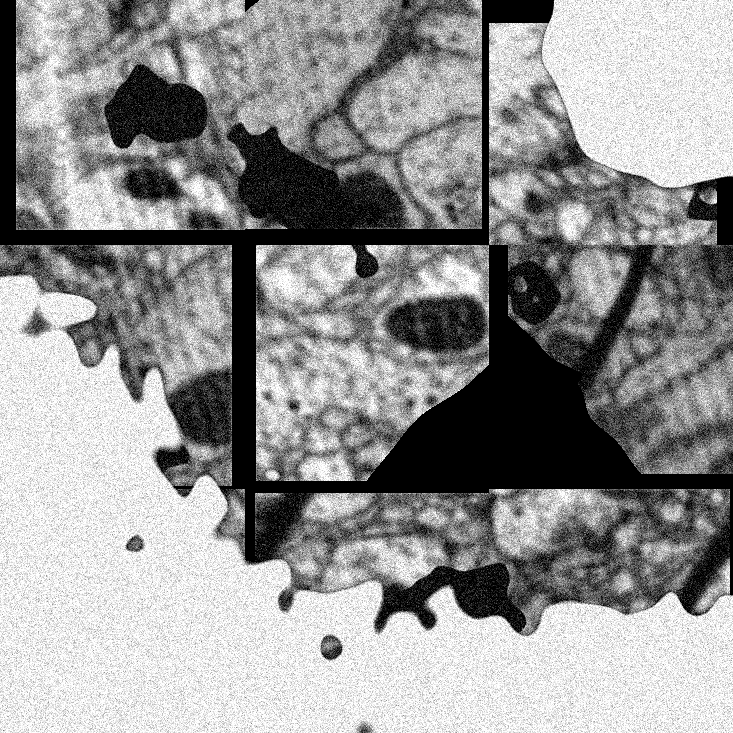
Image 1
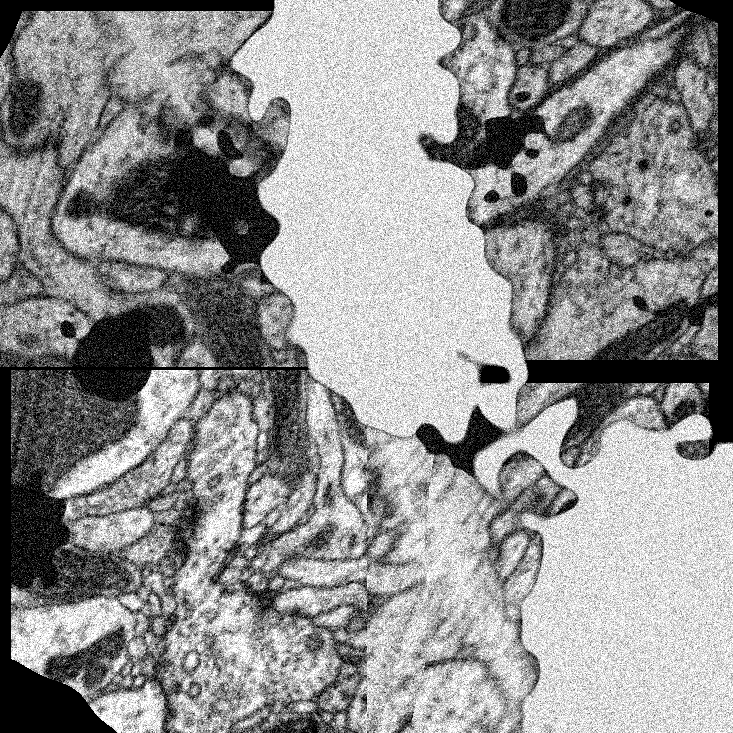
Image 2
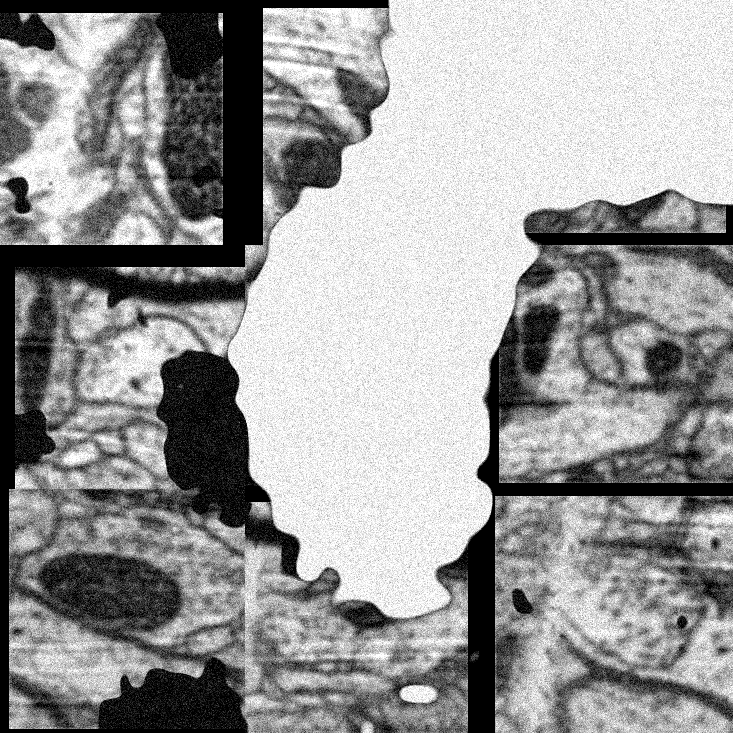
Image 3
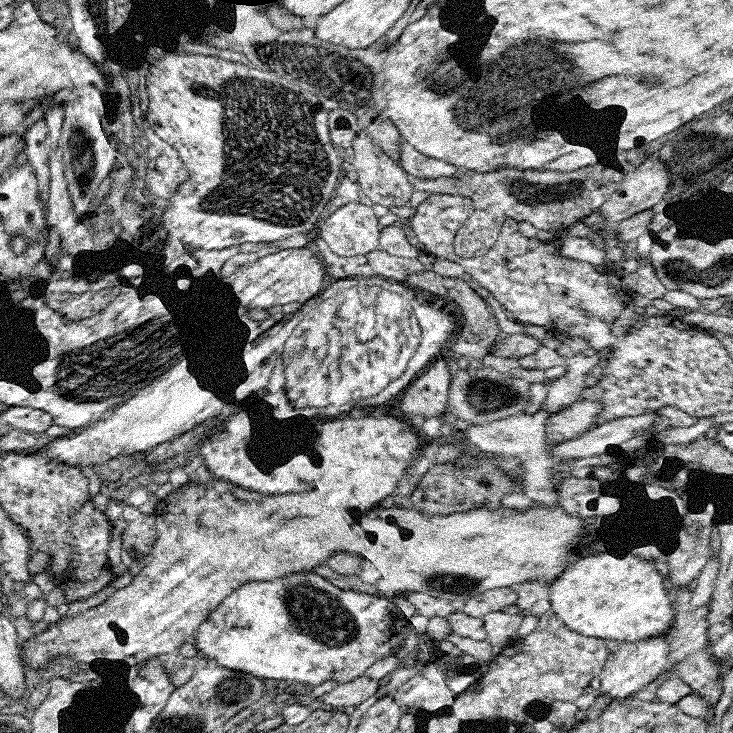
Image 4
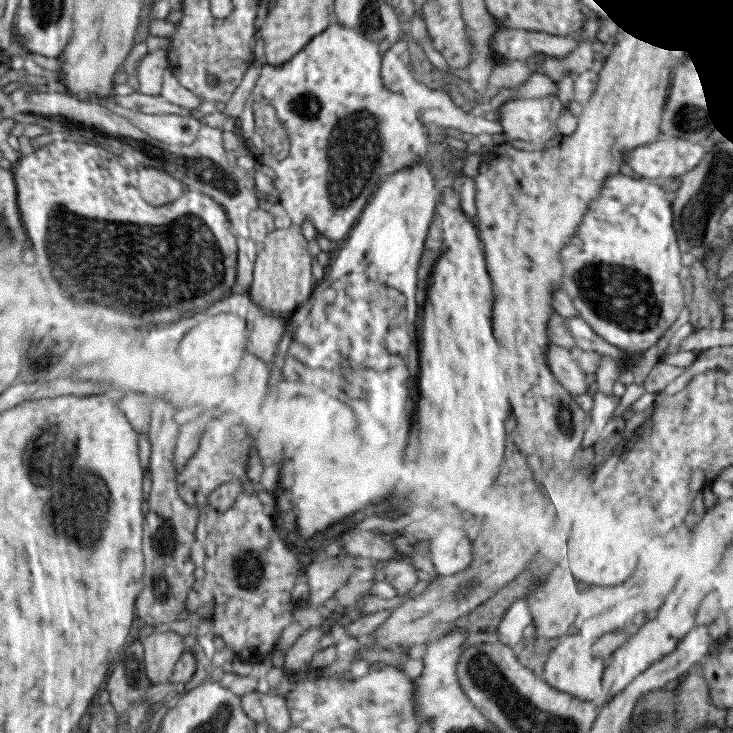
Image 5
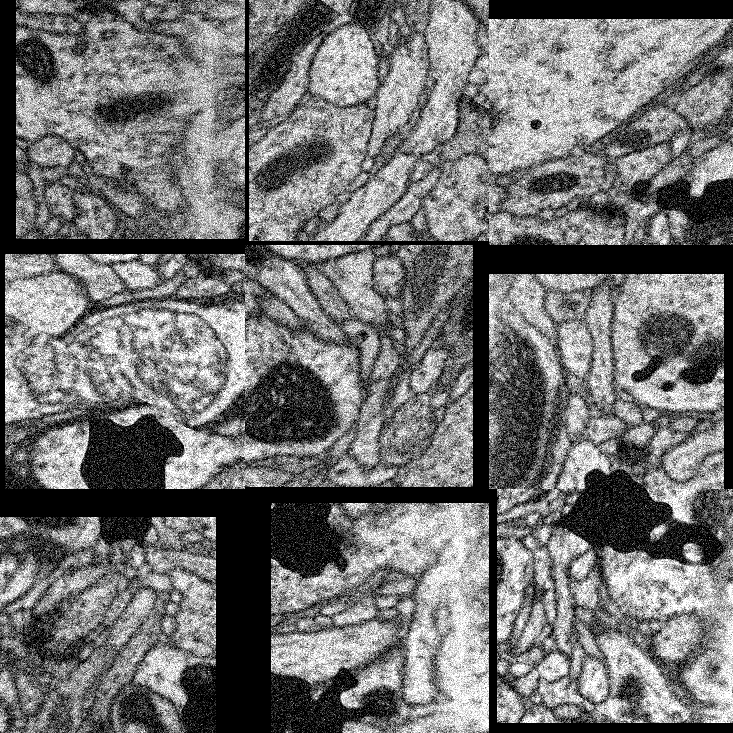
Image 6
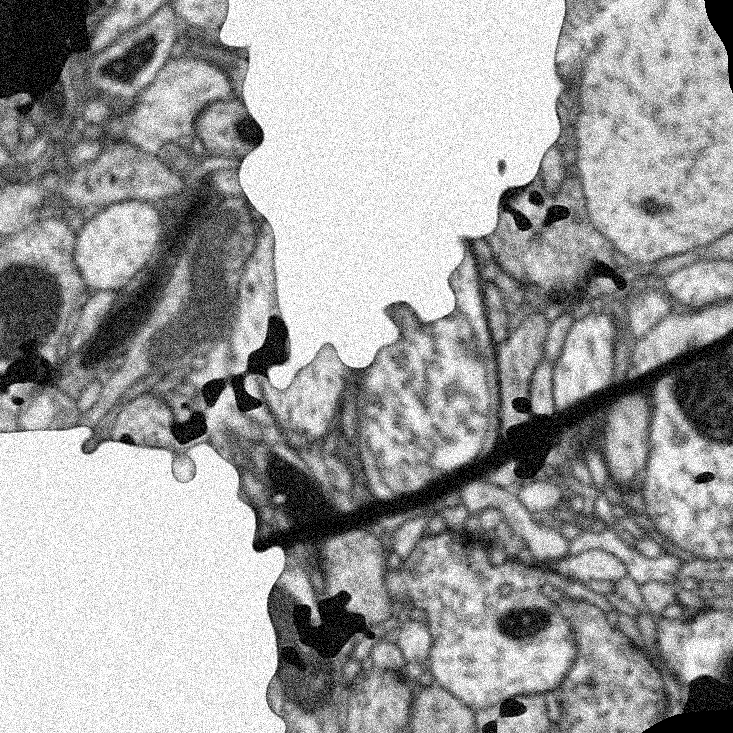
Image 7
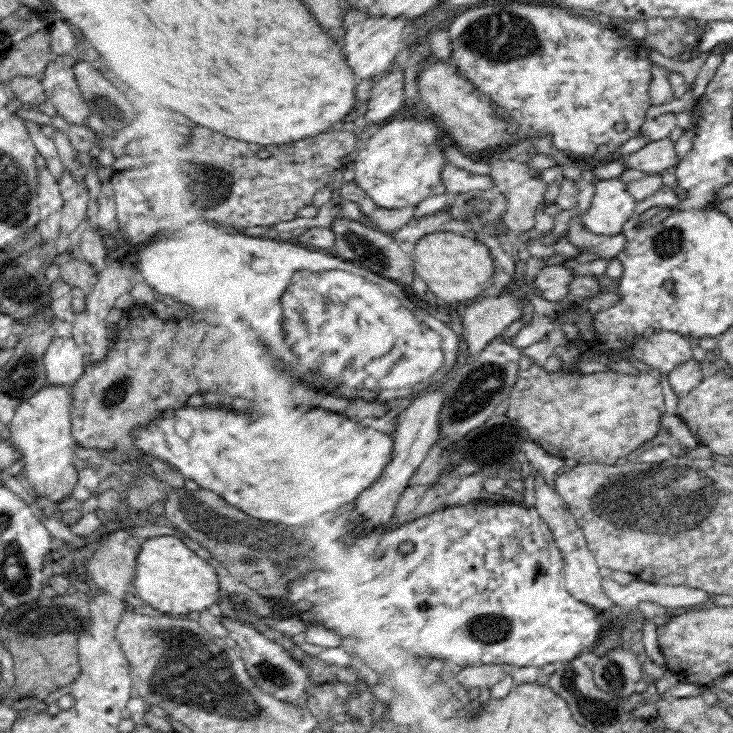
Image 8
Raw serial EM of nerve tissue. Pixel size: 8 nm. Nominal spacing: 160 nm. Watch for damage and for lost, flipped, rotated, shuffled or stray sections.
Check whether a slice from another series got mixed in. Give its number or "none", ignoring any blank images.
1

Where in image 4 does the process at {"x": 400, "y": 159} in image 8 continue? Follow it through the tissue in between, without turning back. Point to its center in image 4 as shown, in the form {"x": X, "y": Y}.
{"x": 353, "y": 230}

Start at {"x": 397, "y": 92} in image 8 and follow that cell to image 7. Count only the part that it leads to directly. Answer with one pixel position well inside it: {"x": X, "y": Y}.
{"x": 648, "y": 306}

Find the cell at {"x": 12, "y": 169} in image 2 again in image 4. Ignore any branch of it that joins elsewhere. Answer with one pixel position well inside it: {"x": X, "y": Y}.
{"x": 346, "y": 81}

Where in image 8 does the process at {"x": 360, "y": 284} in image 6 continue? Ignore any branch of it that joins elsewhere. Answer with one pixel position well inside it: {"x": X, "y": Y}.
{"x": 417, "y": 431}

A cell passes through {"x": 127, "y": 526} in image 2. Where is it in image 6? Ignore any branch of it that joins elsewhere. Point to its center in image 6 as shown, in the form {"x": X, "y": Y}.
{"x": 637, "y": 168}

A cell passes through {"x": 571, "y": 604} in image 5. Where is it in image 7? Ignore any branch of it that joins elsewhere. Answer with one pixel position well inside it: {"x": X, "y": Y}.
{"x": 99, "y": 304}

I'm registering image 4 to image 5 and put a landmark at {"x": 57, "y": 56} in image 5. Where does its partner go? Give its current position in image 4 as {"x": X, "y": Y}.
{"x": 21, "y": 29}

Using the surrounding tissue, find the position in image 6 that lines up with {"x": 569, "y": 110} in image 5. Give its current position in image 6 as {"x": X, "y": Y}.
{"x": 395, "y": 601}

